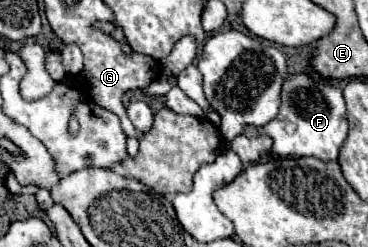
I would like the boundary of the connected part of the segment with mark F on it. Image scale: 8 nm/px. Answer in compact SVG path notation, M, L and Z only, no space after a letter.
M316 74L288 76L282 86L282 104L278 116L266 126L246 126L244 130L246 136L254 136L256 132L264 132L274 138L274 156L312 156L322 162L336 162L340 156L340 148L348 138L348 120L342 90L330 82L324 82Z

